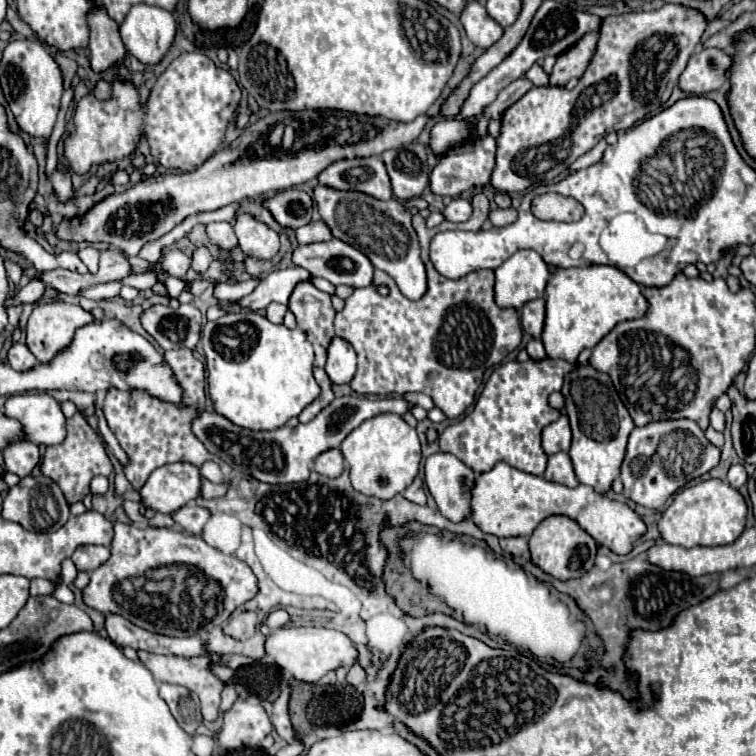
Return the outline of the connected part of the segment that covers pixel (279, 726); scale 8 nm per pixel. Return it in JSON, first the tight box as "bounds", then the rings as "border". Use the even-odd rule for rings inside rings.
{"bounds":[272,684,294,742],"border":[[[284,684],[278,700],[274,702],[272,724],[274,724],[274,728],[276,728],[280,738],[284,738],[286,742],[294,742],[294,730],[292,730],[290,716],[288,716],[288,698],[290,698],[290,686]]]}

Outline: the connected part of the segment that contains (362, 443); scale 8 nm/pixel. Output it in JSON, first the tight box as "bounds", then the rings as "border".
{"bounds":[340,414,422,498],"border":[[[378,414],[366,422],[362,422],[356,430],[352,430],[340,446],[348,466],[352,486],[368,496],[376,498],[394,498],[402,490],[406,490],[420,470],[422,450],[418,434],[412,426],[404,422],[398,414]]]}

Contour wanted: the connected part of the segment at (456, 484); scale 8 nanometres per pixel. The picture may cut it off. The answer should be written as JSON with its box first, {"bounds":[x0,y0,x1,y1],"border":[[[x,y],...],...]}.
{"bounds":[426,452,472,522],"border":[[[438,452],[426,460],[426,484],[444,518],[462,522],[472,516],[472,470],[454,454]]]}

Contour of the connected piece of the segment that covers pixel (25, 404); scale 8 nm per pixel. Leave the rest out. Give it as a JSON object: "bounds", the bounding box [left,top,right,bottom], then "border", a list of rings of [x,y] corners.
{"bounds":[4,394,66,444],"border":[[[14,394],[4,404],[4,414],[22,424],[24,438],[32,444],[60,444],[66,436],[66,420],[60,404],[48,394]]]}

